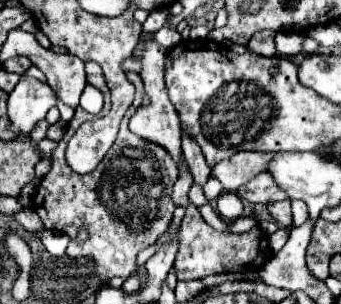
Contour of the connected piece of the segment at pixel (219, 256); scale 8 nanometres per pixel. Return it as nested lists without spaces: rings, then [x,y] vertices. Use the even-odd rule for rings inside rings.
[[[187,162],[179,164],[179,180],[173,186],[173,202],[175,206],[185,206],[185,218],[181,222],[181,246],[175,260],[177,278],[179,280],[195,280],[205,278],[209,274],[223,274],[223,272],[249,272],[259,270],[267,260],[273,258],[273,250],[269,246],[267,232],[259,226],[253,226],[249,232],[243,234],[227,234],[211,228],[199,214],[199,210],[187,202],[187,192],[193,186],[191,172],[187,172]]]

